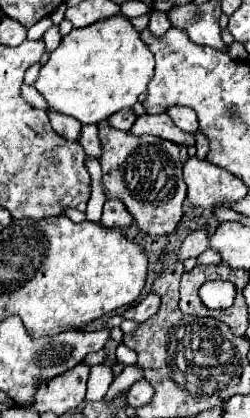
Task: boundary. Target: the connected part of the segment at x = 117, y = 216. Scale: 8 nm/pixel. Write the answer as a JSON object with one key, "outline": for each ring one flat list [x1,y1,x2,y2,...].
{"outline":[[106,200,102,220,100,224,106,228,126,228,132,222,132,214,126,210,126,206,120,200]]}

